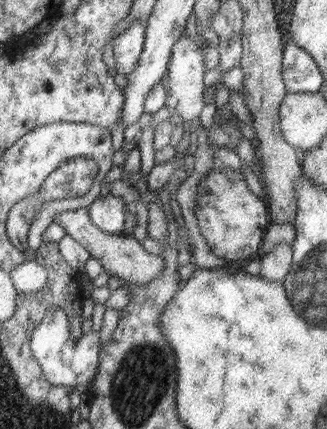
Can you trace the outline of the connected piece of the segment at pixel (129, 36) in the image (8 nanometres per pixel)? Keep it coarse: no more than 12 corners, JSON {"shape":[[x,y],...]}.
{"shape":[[138,21],[112,41],[116,70],[130,74],[144,48]]}

